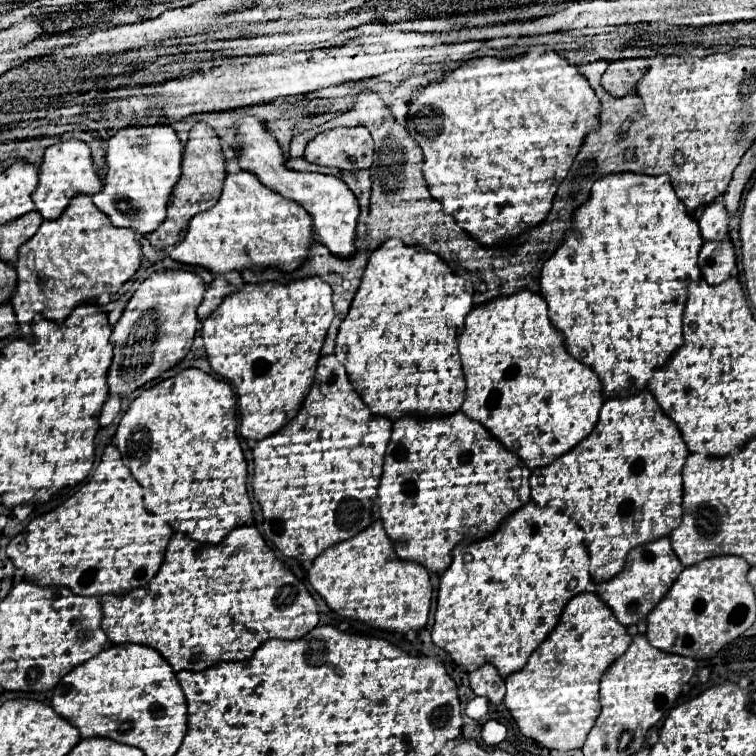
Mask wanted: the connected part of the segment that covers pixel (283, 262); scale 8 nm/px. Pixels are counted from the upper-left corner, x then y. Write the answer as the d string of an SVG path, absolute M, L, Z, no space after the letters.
M241 170L235 174L225 176L223 192L217 204L201 214L195 214L185 230L183 240L179 240L173 250L171 258L181 264L193 264L213 270L215 274L223 274L229 270L243 270L243 268L263 268L263 266L279 266L285 272L295 270L303 258L307 258L307 248L311 244L311 218L309 214L293 200L283 198L281 194L269 190L259 182L259 178L253 172Z

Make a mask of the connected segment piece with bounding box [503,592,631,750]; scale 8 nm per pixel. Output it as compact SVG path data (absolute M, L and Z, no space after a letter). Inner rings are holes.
M581 592L573 596L567 606L563 608L557 626L551 630L551 634L541 642L541 646L529 656L529 662L513 676L505 678L505 700L503 704L515 718L519 730L523 736L533 738L545 748L557 748L557 750L573 750L581 748L585 742L585 736L589 734L591 726L595 724L595 718L599 716L599 680L605 668L617 660L631 644L631 636L627 634L625 626L617 622L609 606L601 602L601 598L595 592Z

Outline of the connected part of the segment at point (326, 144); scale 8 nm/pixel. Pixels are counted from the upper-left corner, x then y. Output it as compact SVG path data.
M331 128L309 140L305 160L341 170L363 170L373 164L373 140L367 128Z

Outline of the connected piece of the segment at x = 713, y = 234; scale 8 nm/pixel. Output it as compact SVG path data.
M711 202L709 206L705 206L697 222L701 228L701 236L705 240L725 240L727 238L729 214L721 202Z

